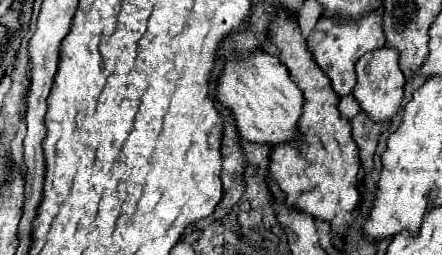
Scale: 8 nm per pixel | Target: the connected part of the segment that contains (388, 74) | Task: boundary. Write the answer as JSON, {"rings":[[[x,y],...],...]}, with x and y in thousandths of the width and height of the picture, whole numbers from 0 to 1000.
{"rings":[[[873,184],[828,208],[805,247],[805,294],[810,294],[810,325],[796,357],[796,373],[810,388],[814,420],[833,443],[833,459],[842,475],[882,482],[882,467],[896,451],[896,435],[910,404],[910,380],[914,380],[914,294],[900,263],[900,208],[891,192],[873,192]]]}

